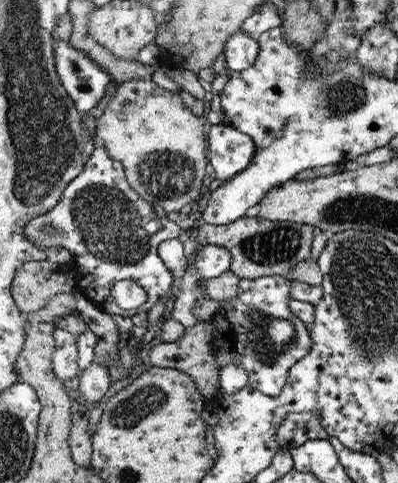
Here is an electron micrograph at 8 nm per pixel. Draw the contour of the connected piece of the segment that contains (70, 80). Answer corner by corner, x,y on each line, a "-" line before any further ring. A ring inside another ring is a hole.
54,38
57,75
69,96
78,103
78,111
89,112
104,97
110,75
96,65
87,53
78,51
69,40

